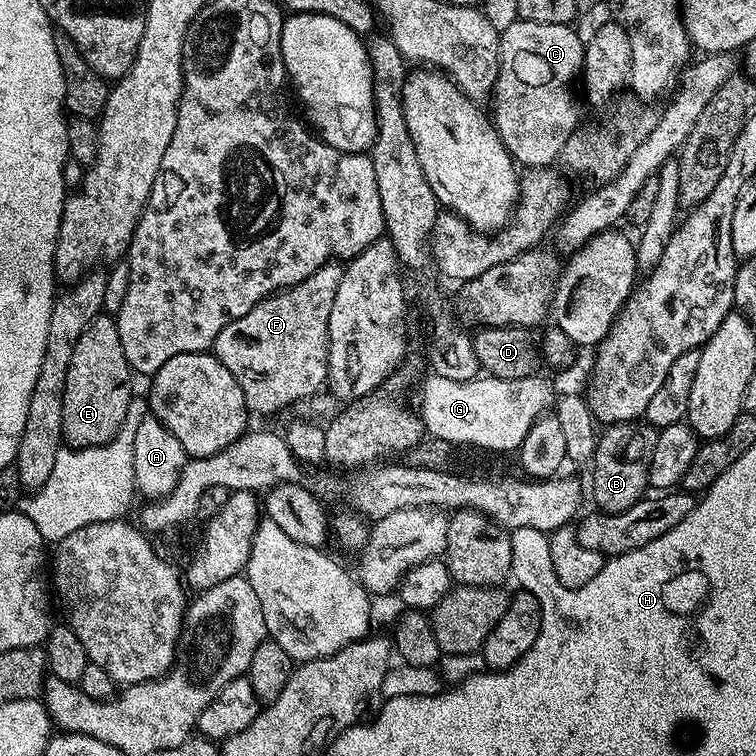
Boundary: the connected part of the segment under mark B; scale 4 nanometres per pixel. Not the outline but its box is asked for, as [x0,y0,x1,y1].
[590,420,658,512]

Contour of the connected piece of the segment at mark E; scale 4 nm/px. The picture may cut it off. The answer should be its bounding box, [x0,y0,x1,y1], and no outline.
[62,314,134,448]

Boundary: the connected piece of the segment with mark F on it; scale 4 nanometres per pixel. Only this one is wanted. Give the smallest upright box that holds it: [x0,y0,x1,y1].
[214,263,344,416]

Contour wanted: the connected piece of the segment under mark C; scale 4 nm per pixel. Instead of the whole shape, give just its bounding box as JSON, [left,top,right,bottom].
[490,19,584,168]

